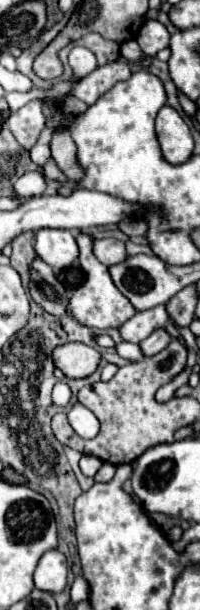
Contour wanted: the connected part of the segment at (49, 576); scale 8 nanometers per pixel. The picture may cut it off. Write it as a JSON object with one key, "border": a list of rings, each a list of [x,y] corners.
{"border":[[[49,550],[41,556],[35,570],[35,586],[57,594],[67,586],[67,558],[59,550]]]}

